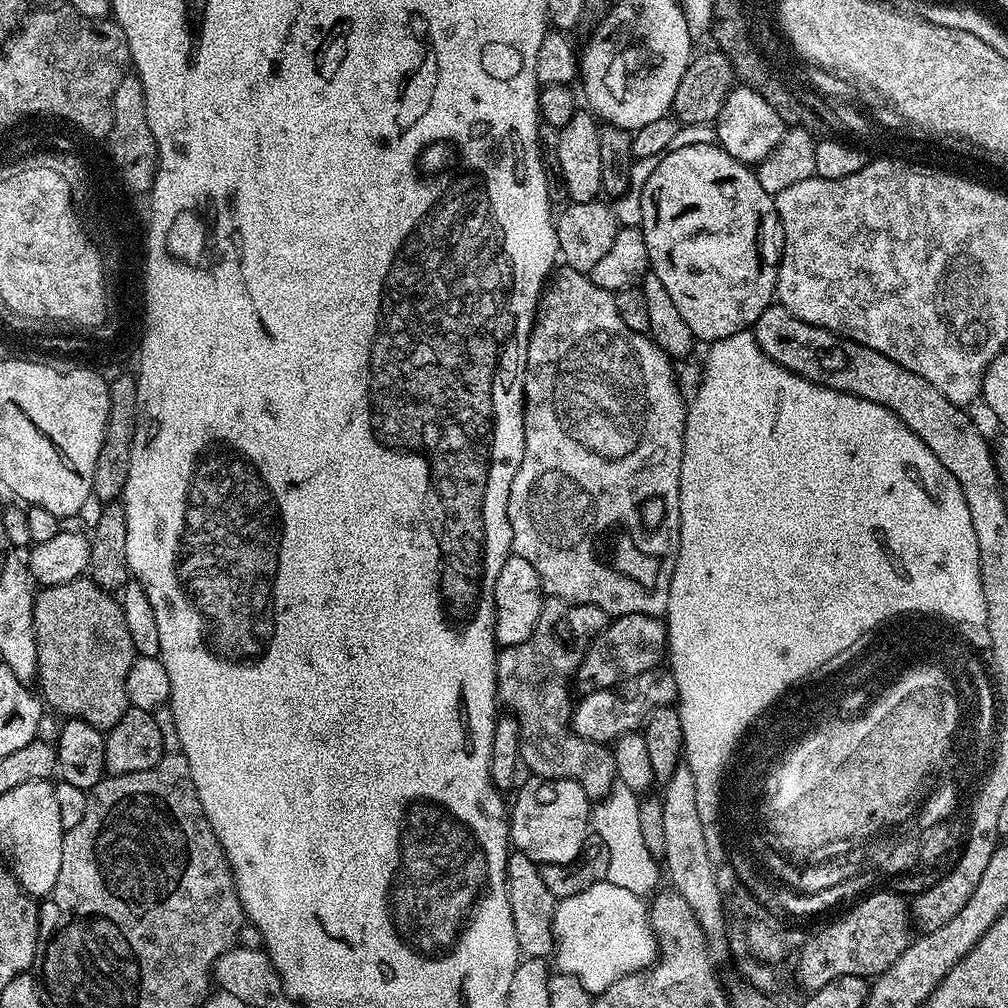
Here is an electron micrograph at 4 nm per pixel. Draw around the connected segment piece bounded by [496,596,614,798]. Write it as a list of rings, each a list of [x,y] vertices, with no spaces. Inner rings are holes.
[[[548,596],[542,610],[538,614],[536,629],[526,638],[526,642],[518,642],[518,646],[500,648],[496,658],[496,695],[499,703],[504,704],[509,713],[516,717],[520,727],[520,758],[524,759],[532,776],[540,776],[543,780],[576,780],[582,790],[586,790],[589,798],[600,798],[614,784],[612,753],[603,744],[591,744],[589,740],[570,734],[570,713],[574,707],[574,696],[568,693],[570,677],[580,663],[581,653],[576,652],[580,640],[590,642],[603,628],[607,628],[610,617],[598,606],[589,604],[569,604],[567,600],[557,596]]]

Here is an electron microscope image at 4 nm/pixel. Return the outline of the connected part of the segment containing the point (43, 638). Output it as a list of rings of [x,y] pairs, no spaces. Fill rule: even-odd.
[[[79,578],[62,585],[41,587],[34,596],[34,630],[36,631],[36,649],[38,650],[36,680],[38,685],[40,684],[38,692],[42,697],[43,703],[53,713],[59,714],[58,712],[61,712],[61,717],[90,722],[90,726],[101,730],[107,730],[116,725],[122,718],[122,714],[126,714],[126,710],[130,706],[128,695],[126,694],[126,674],[130,674],[130,666],[135,662],[138,655],[134,642],[130,638],[130,630],[126,630],[126,618],[119,599],[111,591],[100,588],[91,578]]]

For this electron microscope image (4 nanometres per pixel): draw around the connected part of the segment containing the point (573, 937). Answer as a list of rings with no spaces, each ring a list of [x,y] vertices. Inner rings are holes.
[[[608,879],[590,886],[590,890],[582,890],[582,894],[574,894],[559,901],[552,919],[552,933],[556,939],[555,967],[578,978],[582,986],[586,986],[586,990],[593,994],[605,992],[607,988],[614,986],[614,982],[618,982],[618,978],[626,978],[626,974],[649,968],[656,961],[658,949],[648,910],[649,905],[644,896],[634,894],[630,890],[622,890],[622,886],[614,886]]]

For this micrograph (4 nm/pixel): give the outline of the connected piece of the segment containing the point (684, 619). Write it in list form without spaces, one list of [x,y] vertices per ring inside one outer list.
[[[745,330],[738,334],[730,334],[730,338],[711,341],[707,345],[708,353],[704,356],[704,373],[700,376],[700,385],[696,388],[696,397],[690,400],[684,417],[684,453],[680,463],[680,545],[676,555],[674,574],[670,578],[670,594],[668,595],[668,611],[666,613],[666,627],[668,629],[668,646],[666,649],[666,664],[670,669],[676,683],[676,698],[678,711],[684,721],[684,752],[688,769],[696,779],[696,797],[699,803],[720,804],[722,799],[722,781],[725,779],[726,769],[733,758],[734,742],[744,730],[744,724],[751,720],[752,715],[759,711],[766,698],[774,690],[784,688],[788,679],[798,674],[814,670],[816,664],[821,664],[827,656],[832,656],[832,648],[844,648],[855,639],[856,632],[864,632],[868,624],[873,624],[880,616],[889,616],[890,610],[896,608],[928,608],[930,610],[943,610],[948,616],[962,618],[979,618],[984,616],[986,598],[982,598],[982,582],[980,581],[980,559],[978,558],[978,542],[976,531],[970,522],[970,513],[967,510],[966,499],[954,477],[949,474],[938,458],[927,448],[922,438],[915,436],[889,408],[878,402],[870,402],[866,398],[851,396],[838,390],[830,390],[821,384],[810,382],[790,370],[786,370],[778,362],[774,362],[758,346],[755,335]]]

